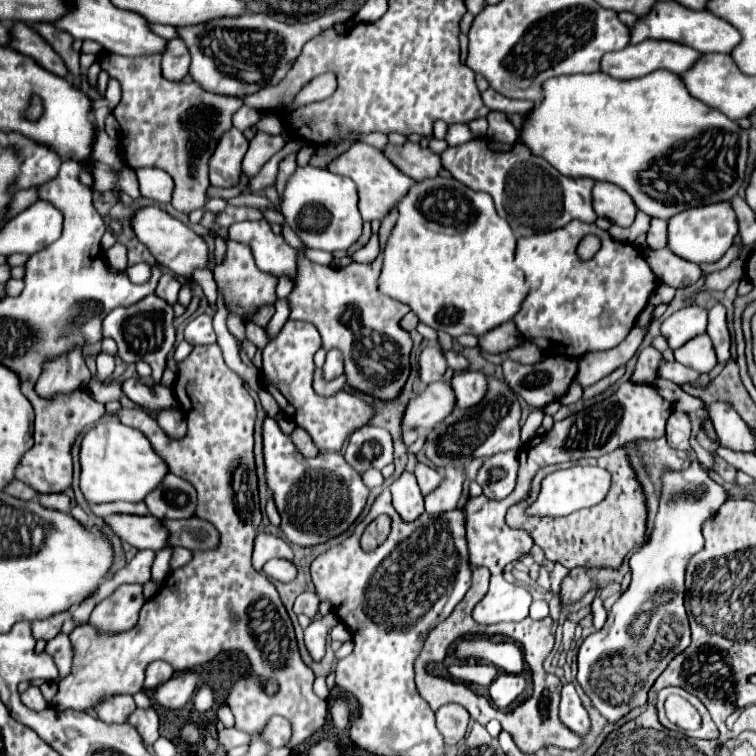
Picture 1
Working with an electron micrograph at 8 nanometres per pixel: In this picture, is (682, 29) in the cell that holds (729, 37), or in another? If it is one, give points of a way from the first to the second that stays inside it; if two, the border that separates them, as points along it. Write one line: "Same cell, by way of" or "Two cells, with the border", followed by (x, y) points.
Same cell, by way of (697, 19)

